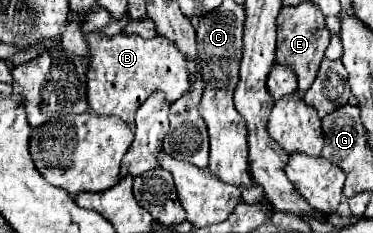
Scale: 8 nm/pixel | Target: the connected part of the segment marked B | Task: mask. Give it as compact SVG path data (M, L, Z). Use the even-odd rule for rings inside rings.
M100 31L86 33L92 61L98 61L98 77L88 77L88 103L98 115L114 115L134 129L134 115L146 97L162 89L174 103L188 89L186 59L168 37L142 39L138 35L106 37Z

